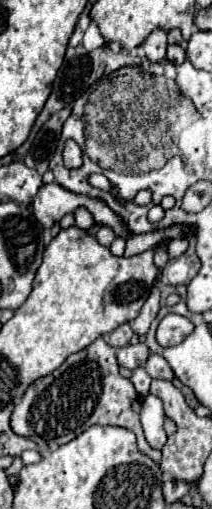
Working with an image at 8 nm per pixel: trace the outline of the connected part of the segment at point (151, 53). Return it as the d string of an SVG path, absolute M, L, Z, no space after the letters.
M163 28L153 30L149 34L147 42L145 42L145 52L147 52L147 58L151 62L165 60L165 52L167 52L167 30L163 30Z

